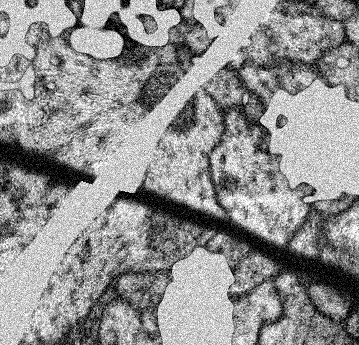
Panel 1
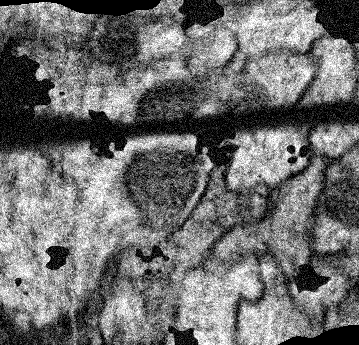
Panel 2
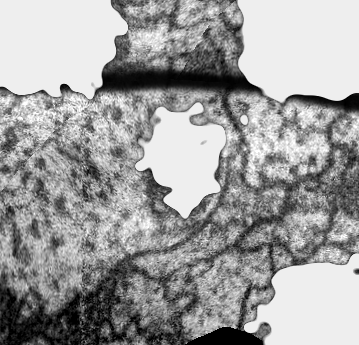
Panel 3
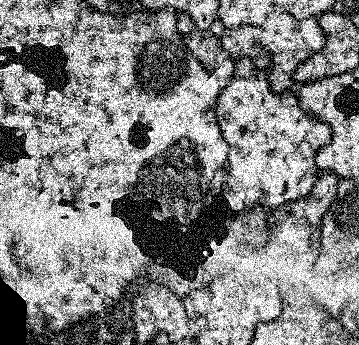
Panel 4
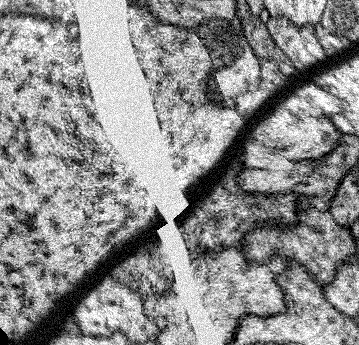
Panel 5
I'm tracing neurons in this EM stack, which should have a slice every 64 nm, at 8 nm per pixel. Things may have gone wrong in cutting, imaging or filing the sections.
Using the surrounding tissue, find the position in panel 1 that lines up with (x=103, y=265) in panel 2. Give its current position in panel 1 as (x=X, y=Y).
(x=107, y=277)

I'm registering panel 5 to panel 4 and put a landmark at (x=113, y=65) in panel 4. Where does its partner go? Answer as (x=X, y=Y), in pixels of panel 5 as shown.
(x=179, y=88)

